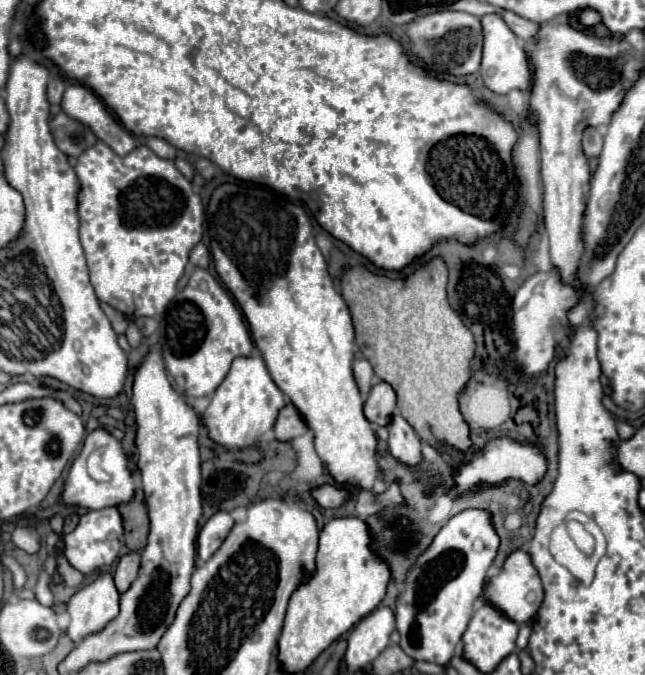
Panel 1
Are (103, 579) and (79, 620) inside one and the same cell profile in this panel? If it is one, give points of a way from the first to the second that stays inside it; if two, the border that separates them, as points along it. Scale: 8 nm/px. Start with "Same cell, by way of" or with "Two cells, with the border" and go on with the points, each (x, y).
Same cell, by way of (77, 611)

